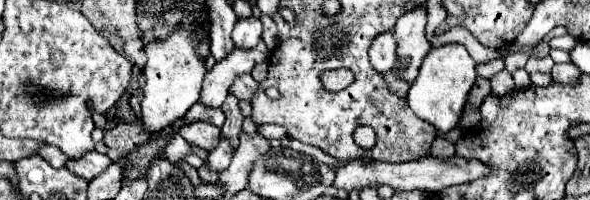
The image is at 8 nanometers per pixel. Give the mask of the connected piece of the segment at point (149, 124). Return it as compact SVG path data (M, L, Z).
M195 21L195 27L177 27L165 41L155 41L145 47L147 65L143 73L147 77L147 83L143 87L143 99L141 99L141 129L145 133L153 135L171 127L175 121L185 117L185 113L191 109L193 103L197 103L201 81L207 71L205 63L195 53L197 41L193 39L193 35L201 29L203 25Z

